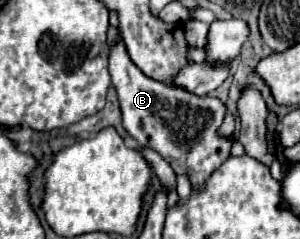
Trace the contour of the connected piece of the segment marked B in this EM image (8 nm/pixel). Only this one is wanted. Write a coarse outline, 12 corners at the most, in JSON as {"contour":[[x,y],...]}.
{"contour":[[122,38],[122,124],[194,188],[230,156],[226,106],[144,76]]}

